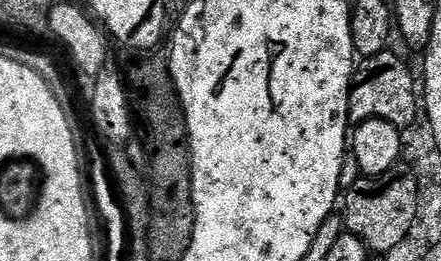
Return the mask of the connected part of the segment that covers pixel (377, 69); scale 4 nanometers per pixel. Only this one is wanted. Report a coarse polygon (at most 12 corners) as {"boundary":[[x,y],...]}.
{"boundary":[[394,50],[355,68],[348,120],[406,129],[420,114],[417,75]]}

